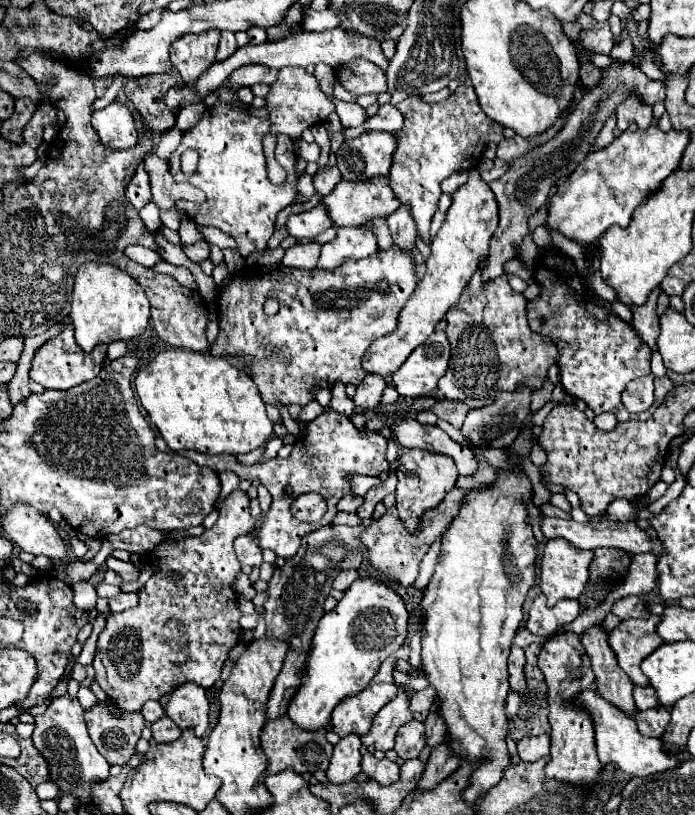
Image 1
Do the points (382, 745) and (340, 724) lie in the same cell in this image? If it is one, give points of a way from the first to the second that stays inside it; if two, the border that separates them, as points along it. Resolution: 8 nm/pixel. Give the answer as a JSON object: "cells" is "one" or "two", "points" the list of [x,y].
{"cells":"two","points":[[361,736],[368,734],[375,716],[398,695],[399,686]]}

